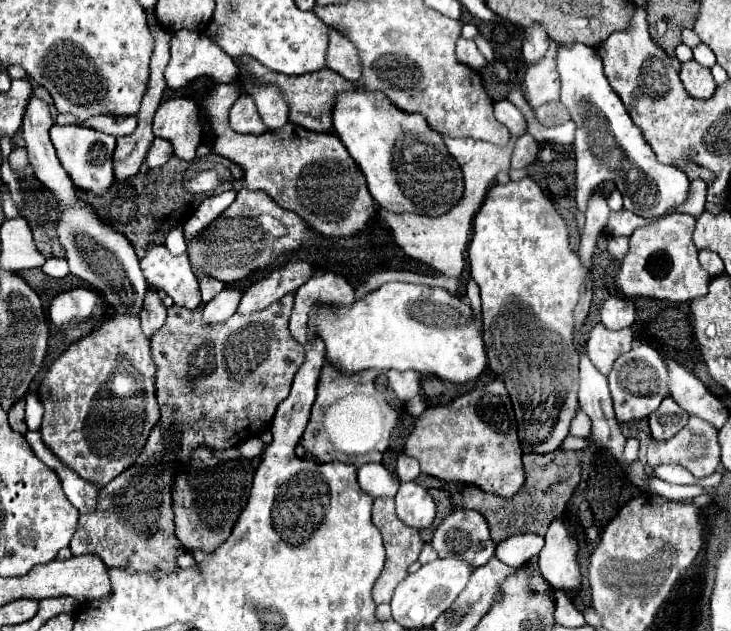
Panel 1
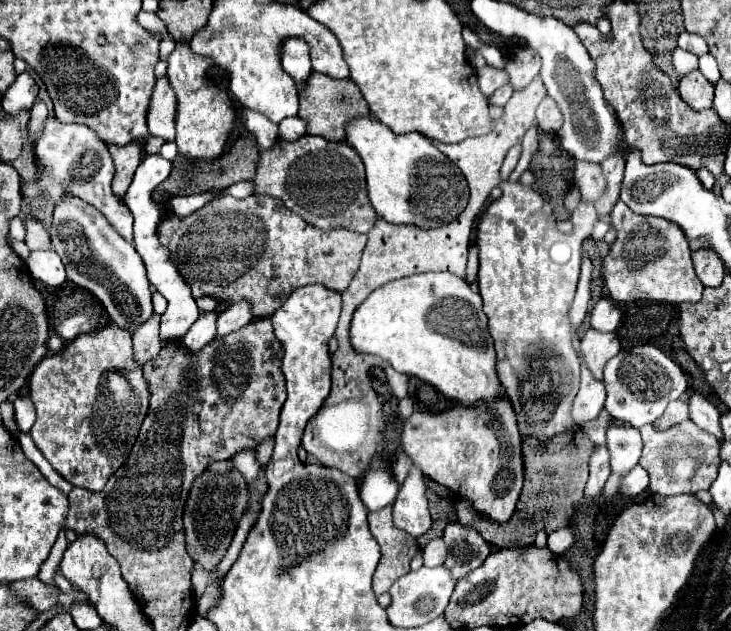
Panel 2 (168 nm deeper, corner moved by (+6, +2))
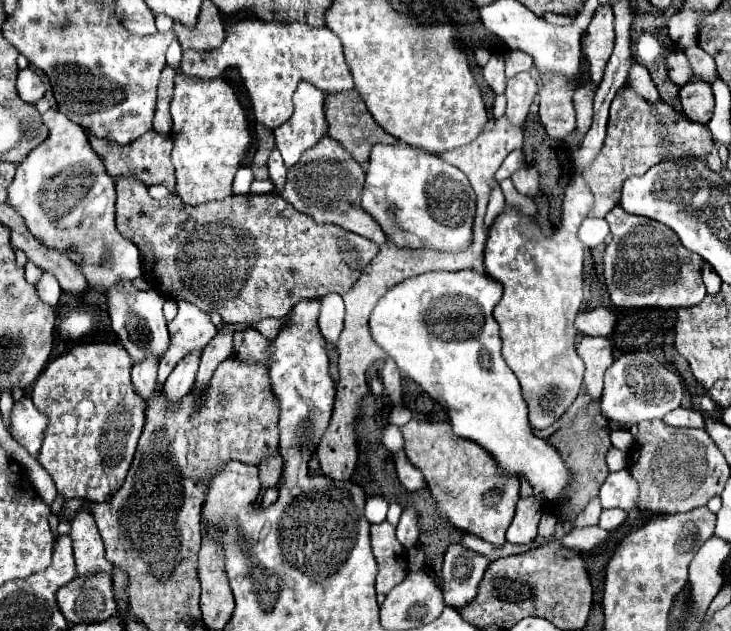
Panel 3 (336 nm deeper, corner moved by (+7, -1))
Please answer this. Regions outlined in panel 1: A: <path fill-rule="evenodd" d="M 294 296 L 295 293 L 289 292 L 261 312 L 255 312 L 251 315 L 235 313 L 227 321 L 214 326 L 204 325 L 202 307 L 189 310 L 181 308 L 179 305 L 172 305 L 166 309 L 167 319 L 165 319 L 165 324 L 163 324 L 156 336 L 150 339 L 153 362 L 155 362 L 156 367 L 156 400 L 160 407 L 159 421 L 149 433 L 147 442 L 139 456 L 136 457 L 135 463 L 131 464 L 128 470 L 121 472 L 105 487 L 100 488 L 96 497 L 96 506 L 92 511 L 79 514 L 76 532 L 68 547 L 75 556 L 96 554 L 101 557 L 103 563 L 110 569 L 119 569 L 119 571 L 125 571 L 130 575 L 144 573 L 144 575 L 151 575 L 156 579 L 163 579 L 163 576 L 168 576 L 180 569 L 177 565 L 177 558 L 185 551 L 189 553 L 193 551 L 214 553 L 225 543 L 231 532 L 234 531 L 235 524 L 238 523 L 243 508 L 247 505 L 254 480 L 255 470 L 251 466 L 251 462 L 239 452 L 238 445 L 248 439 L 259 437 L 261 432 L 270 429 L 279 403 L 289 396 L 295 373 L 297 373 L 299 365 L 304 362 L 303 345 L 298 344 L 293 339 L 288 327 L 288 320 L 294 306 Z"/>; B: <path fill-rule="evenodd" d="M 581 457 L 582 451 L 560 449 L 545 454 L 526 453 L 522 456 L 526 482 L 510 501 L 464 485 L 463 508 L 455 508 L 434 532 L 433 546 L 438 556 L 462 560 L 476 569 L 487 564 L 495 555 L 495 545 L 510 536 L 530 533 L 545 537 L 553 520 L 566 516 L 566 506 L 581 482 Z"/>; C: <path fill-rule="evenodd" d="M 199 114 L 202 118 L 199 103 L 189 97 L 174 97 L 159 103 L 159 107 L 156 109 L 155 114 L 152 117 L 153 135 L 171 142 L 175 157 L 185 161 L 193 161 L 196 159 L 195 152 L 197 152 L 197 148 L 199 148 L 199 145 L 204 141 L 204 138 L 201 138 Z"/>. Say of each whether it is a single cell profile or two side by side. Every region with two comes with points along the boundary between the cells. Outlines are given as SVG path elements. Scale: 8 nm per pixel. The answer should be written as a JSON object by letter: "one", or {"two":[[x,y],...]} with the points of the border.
{"A":{"two":[[237,447],[211,450],[199,446],[176,473],[172,493],[174,533],[186,550]]},"B":{"two":[[461,509],[477,511],[483,516],[494,545]]},"C":"one"}

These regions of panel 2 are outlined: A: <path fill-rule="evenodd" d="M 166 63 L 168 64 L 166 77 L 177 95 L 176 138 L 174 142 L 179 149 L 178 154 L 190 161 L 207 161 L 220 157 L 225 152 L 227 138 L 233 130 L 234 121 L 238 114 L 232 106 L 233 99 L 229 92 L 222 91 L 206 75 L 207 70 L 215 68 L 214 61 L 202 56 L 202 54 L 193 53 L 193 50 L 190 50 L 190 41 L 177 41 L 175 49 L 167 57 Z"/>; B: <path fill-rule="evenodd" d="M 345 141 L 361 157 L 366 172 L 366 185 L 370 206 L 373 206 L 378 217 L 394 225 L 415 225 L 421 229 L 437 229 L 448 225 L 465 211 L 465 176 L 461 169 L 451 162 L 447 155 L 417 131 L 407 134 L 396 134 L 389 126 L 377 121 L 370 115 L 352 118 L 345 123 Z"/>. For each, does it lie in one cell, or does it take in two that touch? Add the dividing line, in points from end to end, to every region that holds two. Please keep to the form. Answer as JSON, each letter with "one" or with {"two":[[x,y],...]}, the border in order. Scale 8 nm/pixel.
{"A":"one","B":"one"}

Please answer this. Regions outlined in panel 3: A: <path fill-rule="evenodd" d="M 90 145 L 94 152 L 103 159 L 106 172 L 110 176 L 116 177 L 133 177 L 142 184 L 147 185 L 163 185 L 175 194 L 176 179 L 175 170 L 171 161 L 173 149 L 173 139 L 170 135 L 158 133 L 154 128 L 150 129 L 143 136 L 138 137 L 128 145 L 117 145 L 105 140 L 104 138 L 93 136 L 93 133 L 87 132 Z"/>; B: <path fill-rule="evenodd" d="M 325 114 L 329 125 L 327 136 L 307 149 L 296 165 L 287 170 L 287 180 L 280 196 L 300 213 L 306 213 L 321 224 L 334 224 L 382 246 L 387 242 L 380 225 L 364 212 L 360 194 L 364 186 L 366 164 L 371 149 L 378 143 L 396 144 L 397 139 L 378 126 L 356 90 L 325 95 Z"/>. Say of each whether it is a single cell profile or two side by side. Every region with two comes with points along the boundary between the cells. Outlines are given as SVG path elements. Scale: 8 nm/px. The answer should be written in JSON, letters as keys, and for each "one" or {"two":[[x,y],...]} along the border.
{"A":"one","B":{"two":[[327,136],[334,138],[359,163],[364,165]]}}

